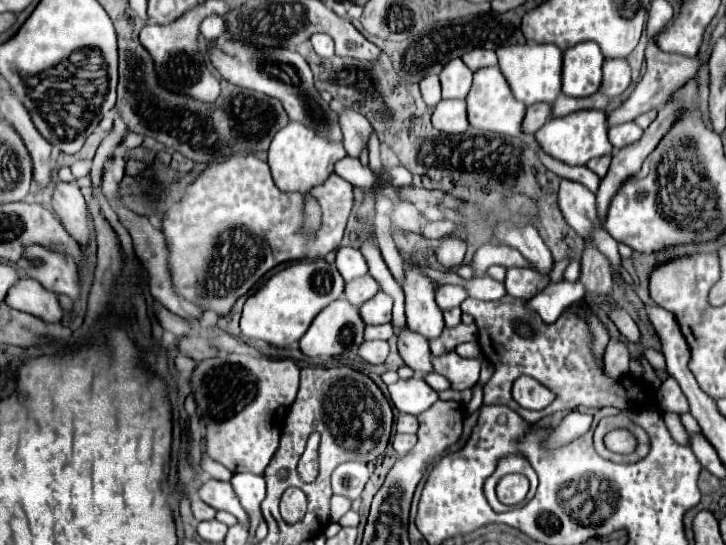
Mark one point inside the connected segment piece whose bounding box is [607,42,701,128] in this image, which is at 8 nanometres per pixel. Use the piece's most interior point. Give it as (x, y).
(665, 73)

